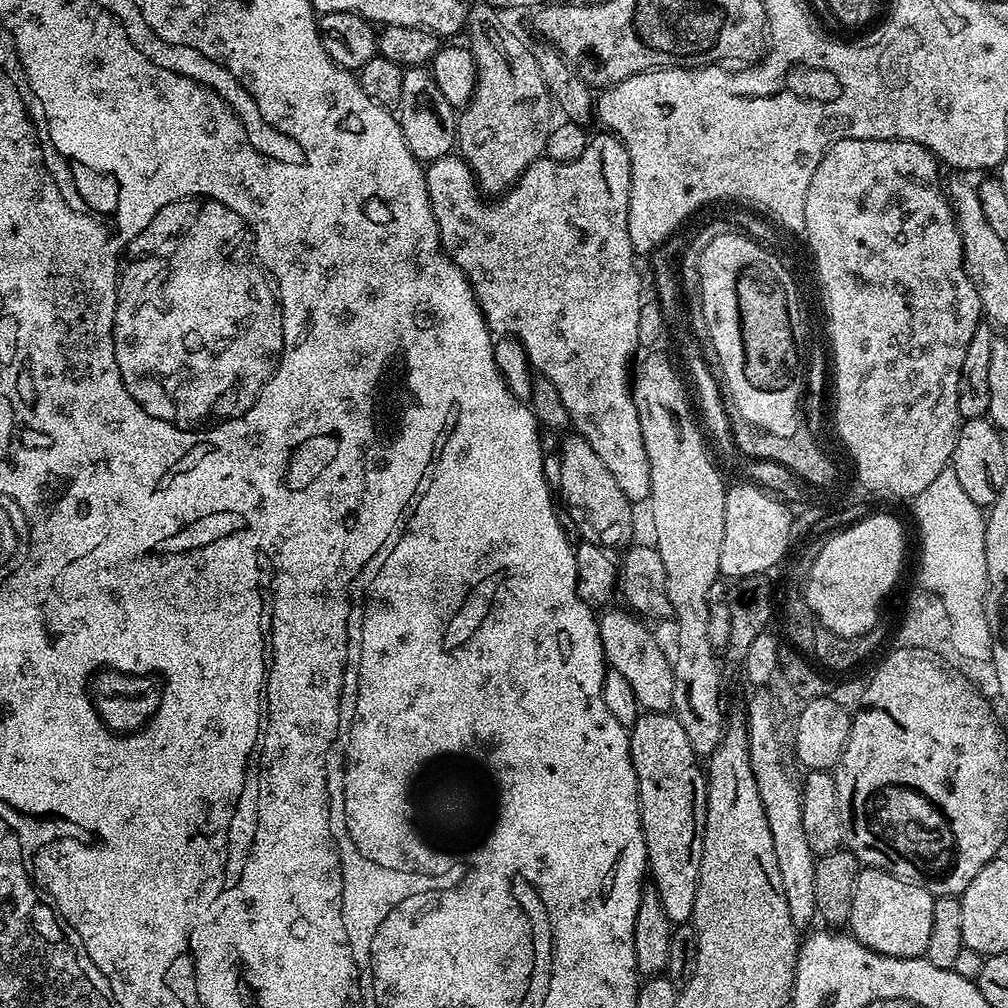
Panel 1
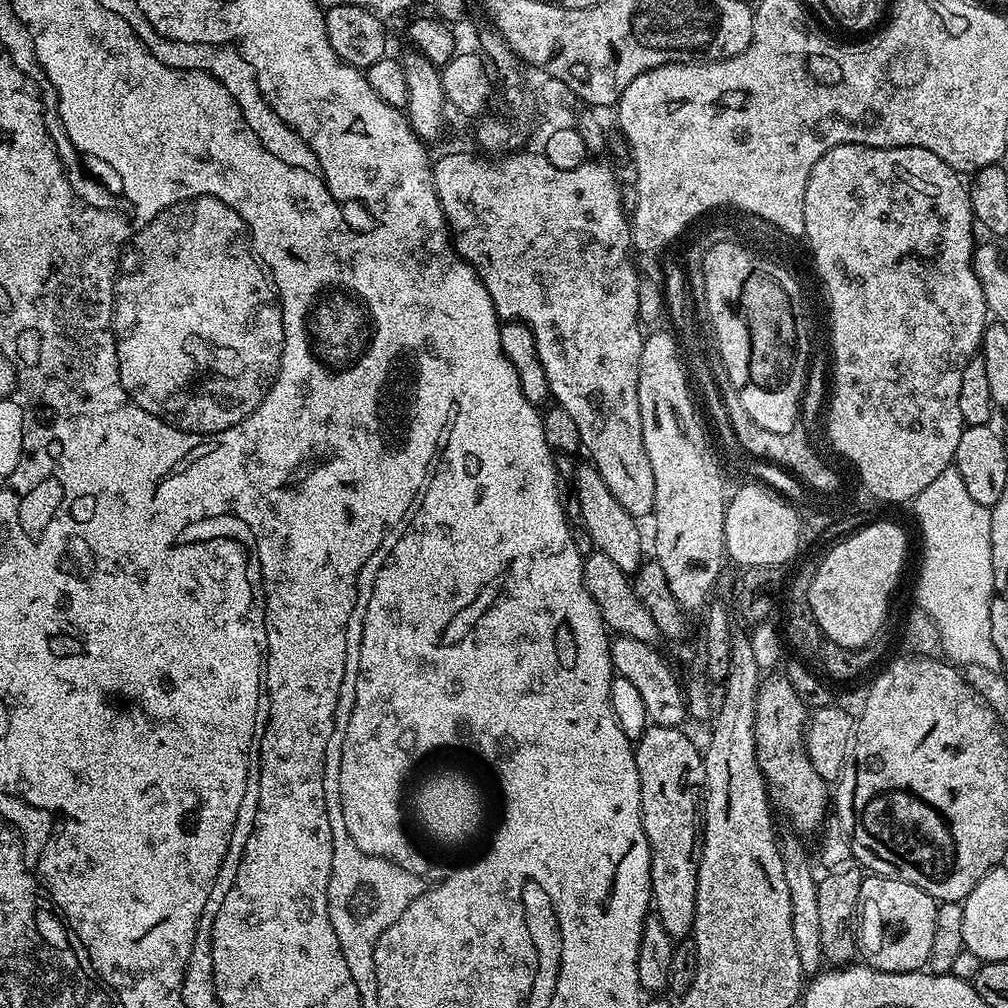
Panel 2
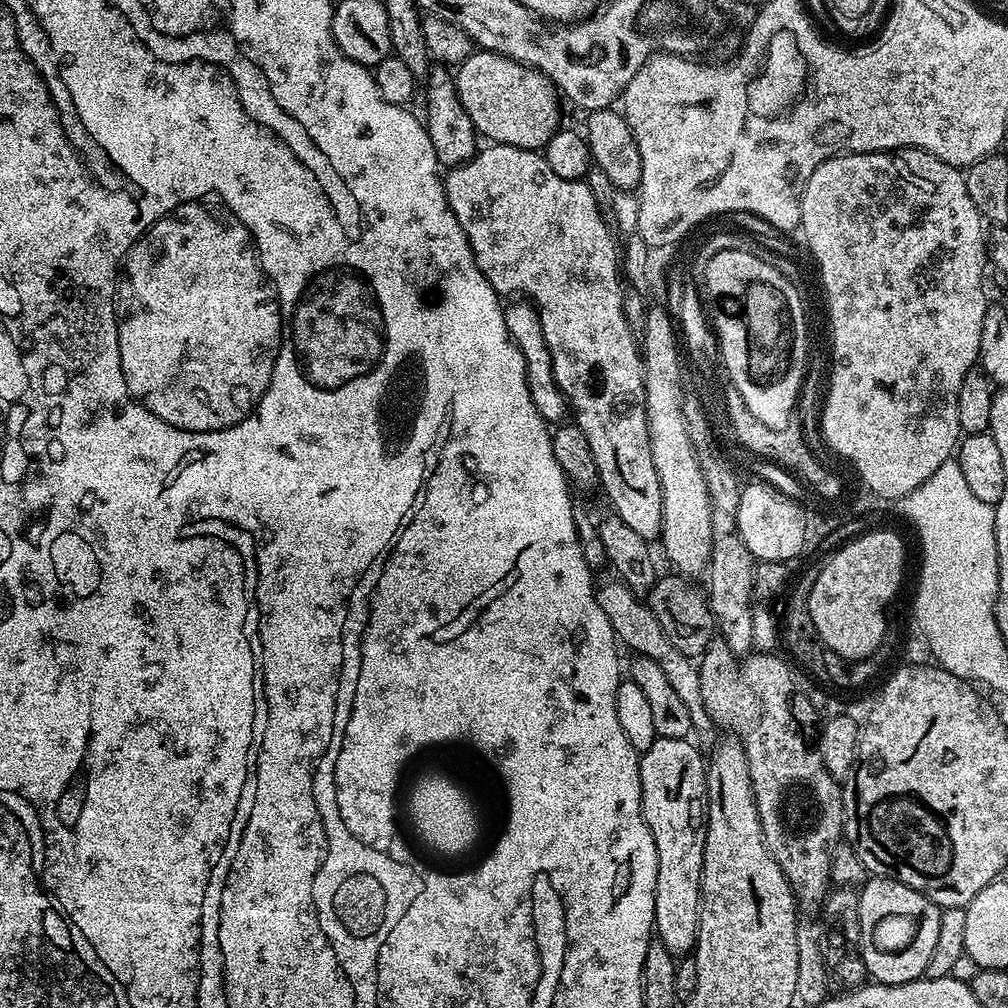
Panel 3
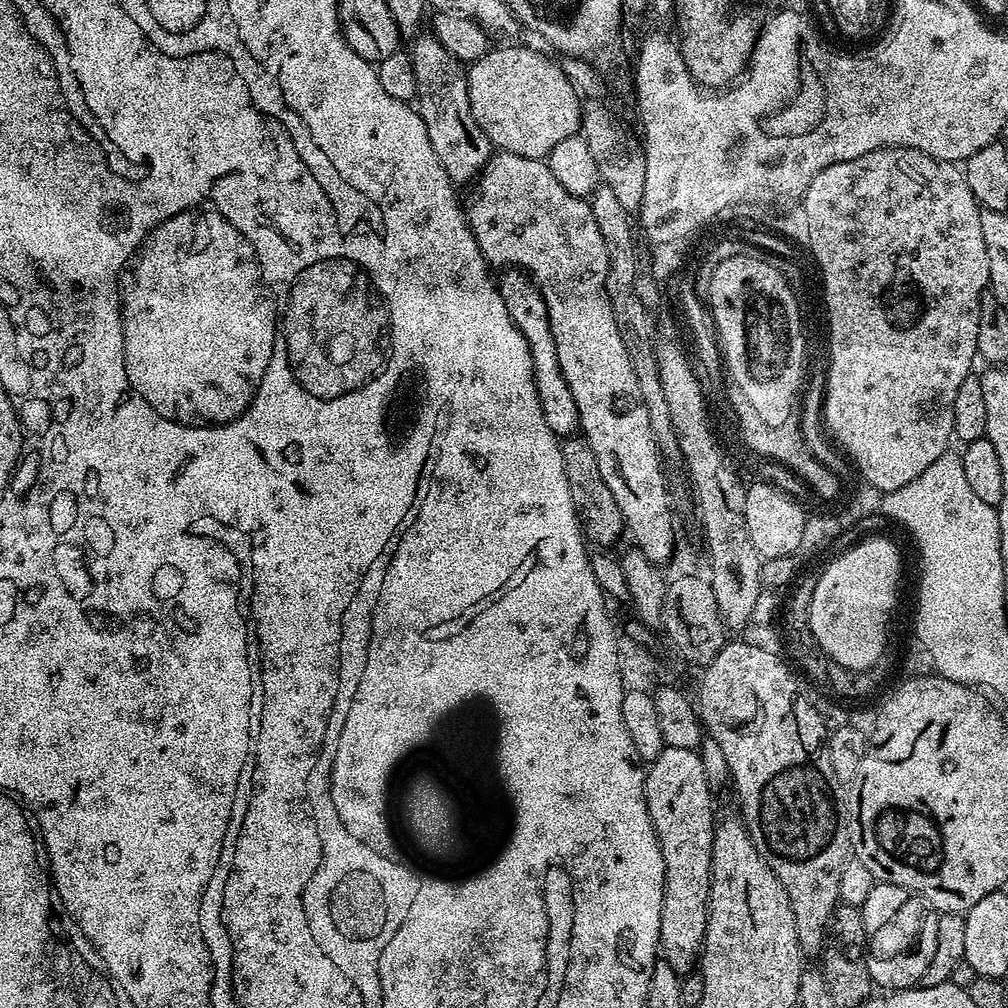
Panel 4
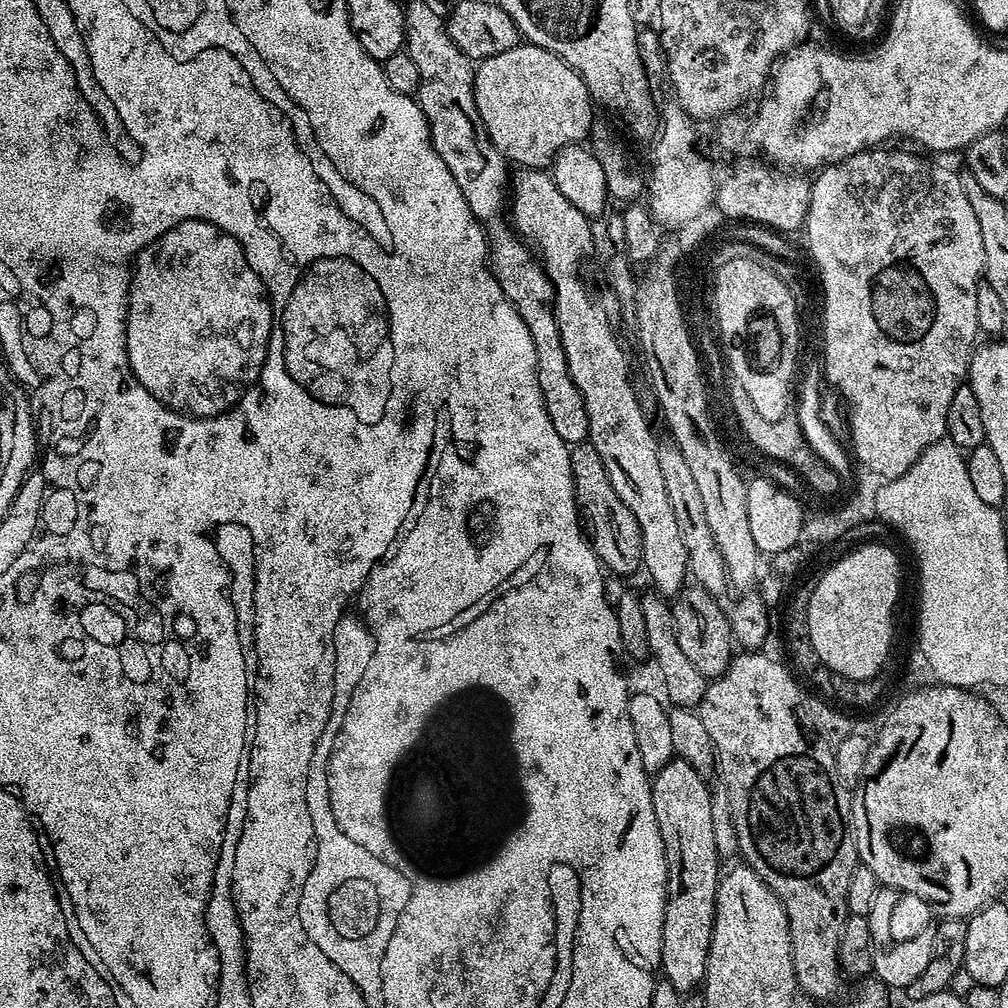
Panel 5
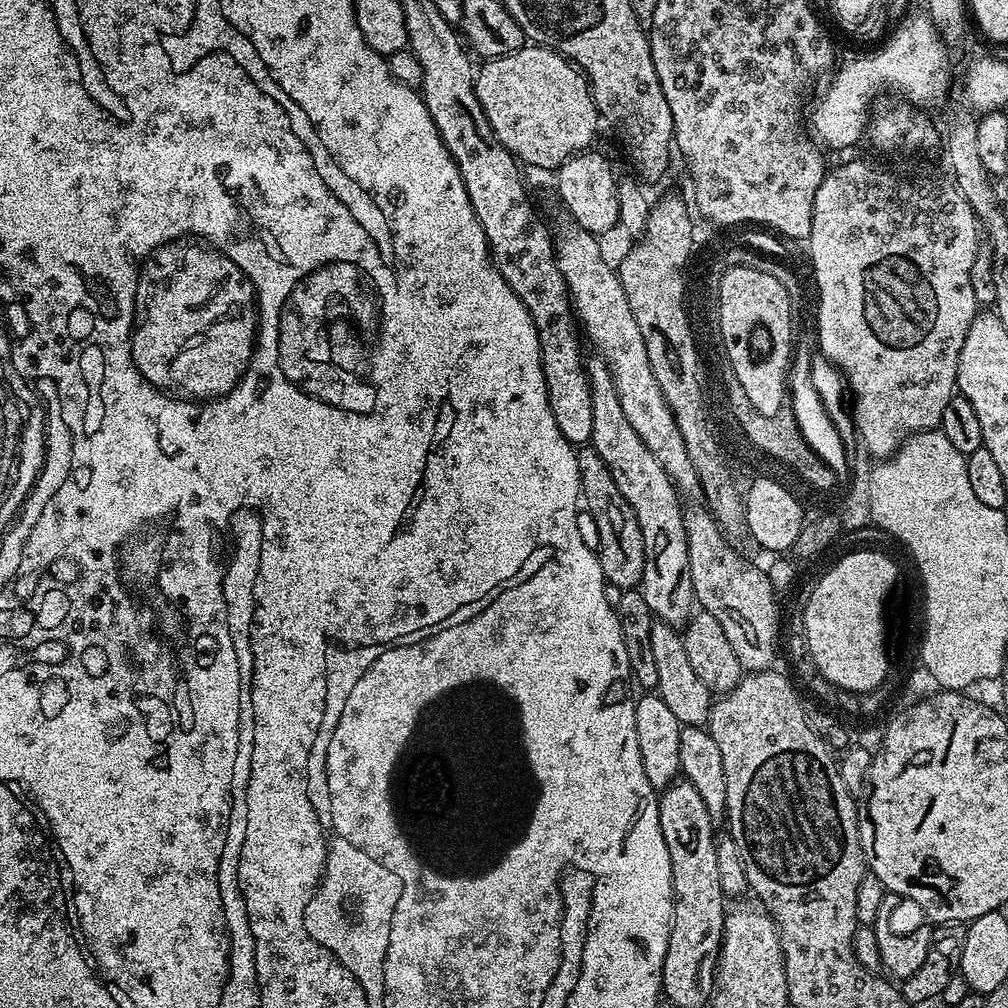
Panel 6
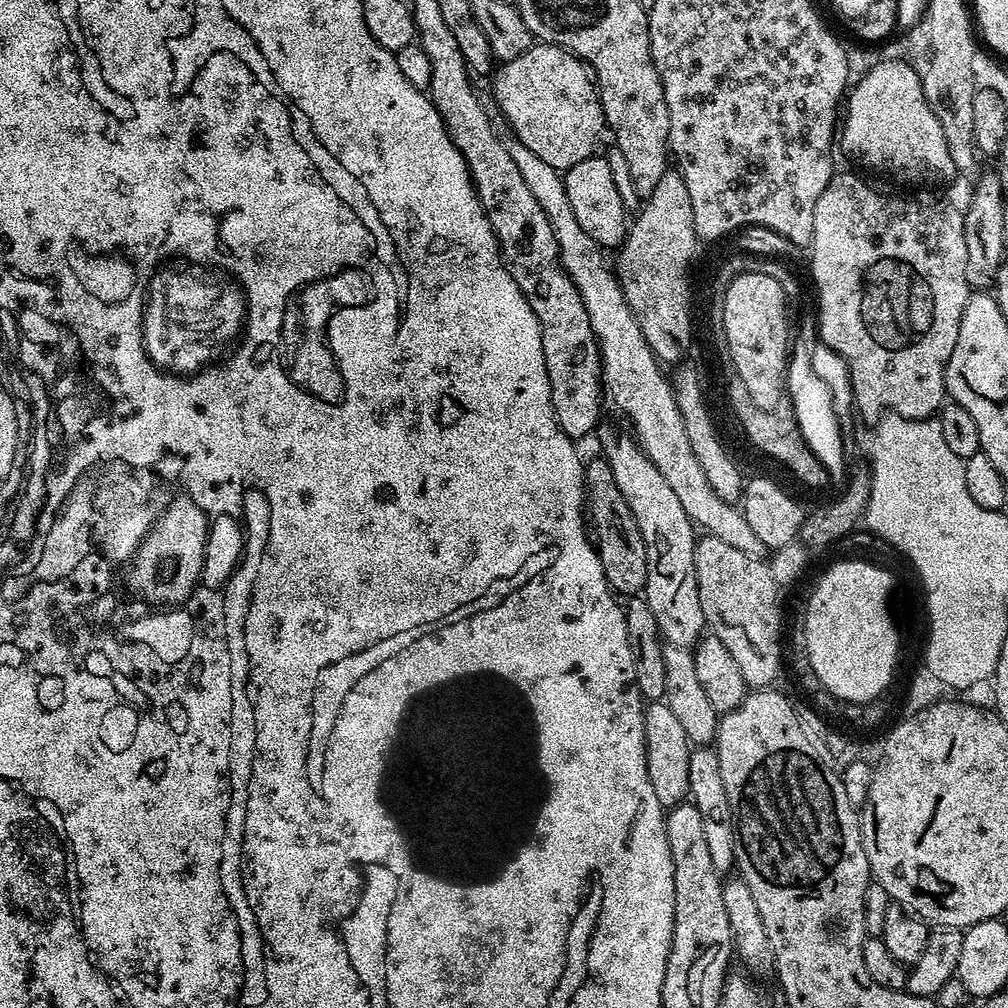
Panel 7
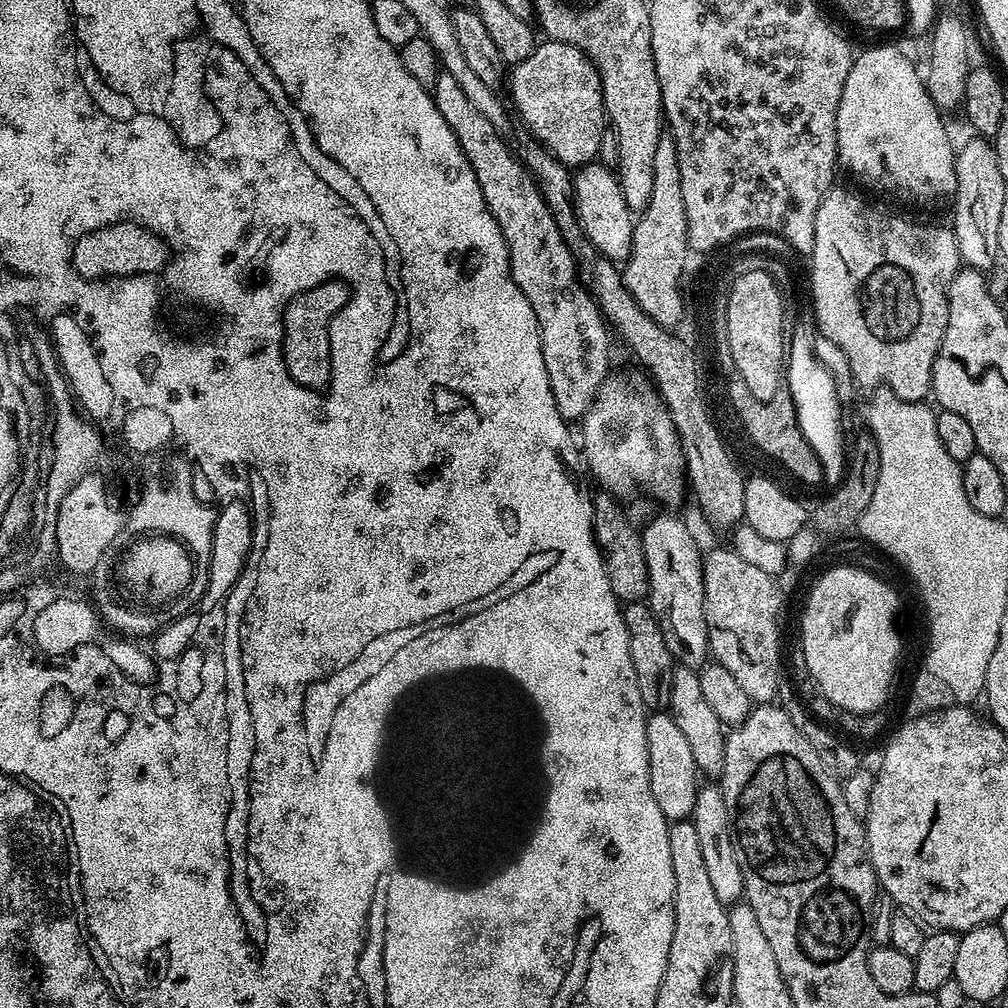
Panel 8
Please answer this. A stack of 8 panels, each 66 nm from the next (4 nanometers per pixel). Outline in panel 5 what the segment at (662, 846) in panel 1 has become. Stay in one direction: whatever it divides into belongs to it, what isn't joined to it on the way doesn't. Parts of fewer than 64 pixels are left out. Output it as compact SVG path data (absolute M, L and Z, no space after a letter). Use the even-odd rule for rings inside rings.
M674 758L662 770L651 777L654 818L658 818L658 830L662 834L662 846L666 854L668 867L668 901L664 911L662 926L662 950L660 951L660 968L663 979L671 982L682 994L699 989L704 983L706 962L710 950L710 938L714 930L716 913L716 886L722 875L722 858L714 846L714 818L710 818L709 781L690 766L690 762Z

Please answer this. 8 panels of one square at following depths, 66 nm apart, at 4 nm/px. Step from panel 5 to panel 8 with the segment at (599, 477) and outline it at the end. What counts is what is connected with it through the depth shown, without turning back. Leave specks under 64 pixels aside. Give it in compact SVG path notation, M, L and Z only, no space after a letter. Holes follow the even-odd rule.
M600 490L597 493L592 505L592 532L596 536L596 545L604 553L604 569L608 572L612 592L621 602L643 601L648 594L648 567L641 529L632 525L631 518L620 505L623 503L611 492Z

